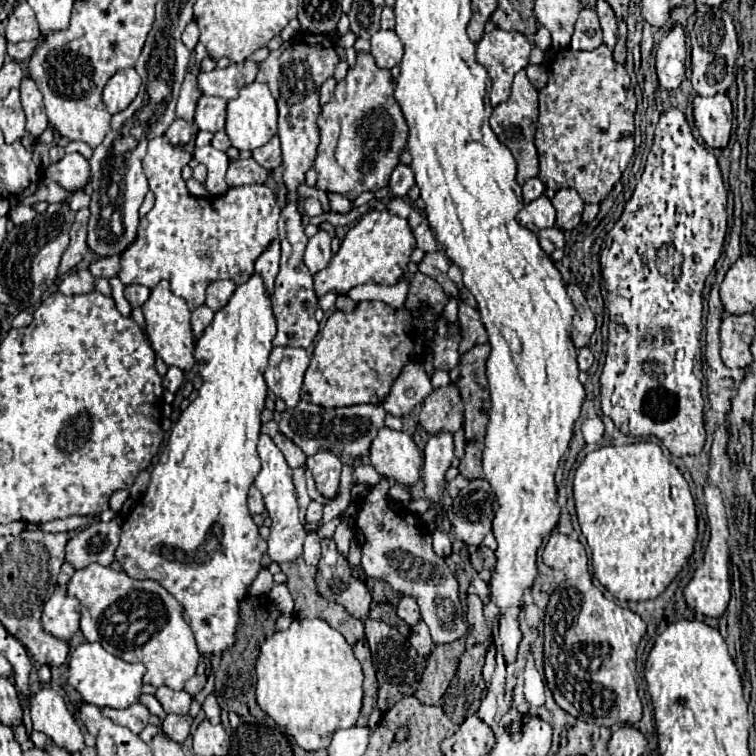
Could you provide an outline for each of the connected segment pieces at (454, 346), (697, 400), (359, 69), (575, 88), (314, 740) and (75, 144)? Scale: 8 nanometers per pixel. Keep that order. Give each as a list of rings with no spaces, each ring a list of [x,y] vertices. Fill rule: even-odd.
[[[404,271],[400,281],[408,281],[408,297],[400,309],[394,309],[382,301],[360,301],[354,311],[334,311],[314,347],[310,367],[302,385],[302,399],[322,407],[346,407],[358,403],[382,403],[390,393],[392,383],[400,375],[406,363],[420,361],[430,349],[436,369],[450,371],[460,363],[460,325],[448,323],[442,311],[448,303],[448,295],[442,285],[424,273]],[[428,303],[436,311],[434,337],[428,339],[426,321],[420,305]]]
[[[678,109],[664,111],[660,115],[658,125],[656,125],[654,143],[652,143],[652,149],[648,153],[644,173],[642,173],[642,177],[640,177],[630,201],[626,203],[622,217],[616,221],[616,225],[608,233],[612,243],[610,243],[608,257],[602,261],[602,279],[604,279],[604,289],[606,289],[604,305],[606,305],[608,317],[610,317],[610,321],[608,321],[608,341],[606,341],[606,345],[608,345],[606,347],[606,365],[604,365],[602,375],[600,375],[602,411],[604,411],[606,417],[610,417],[614,421],[614,425],[624,435],[632,435],[632,437],[654,435],[668,447],[668,451],[674,457],[698,455],[702,451],[702,447],[704,447],[704,441],[706,441],[704,413],[702,413],[704,401],[702,401],[702,393],[700,393],[700,389],[702,389],[702,343],[700,343],[700,333],[702,333],[702,289],[704,289],[704,279],[714,269],[714,263],[718,261],[718,257],[722,253],[722,245],[724,245],[724,237],[726,237],[726,229],[728,228],[727,196],[728,190],[724,187],[716,155],[712,151],[706,151],[706,147],[702,147],[694,139],[692,129],[688,127],[686,117],[684,117],[682,111],[678,111]]]
[[[358,53],[356,65],[348,69],[346,79],[336,85],[332,101],[322,107],[318,117],[320,145],[314,159],[314,169],[318,173],[316,181],[318,189],[326,193],[340,193],[346,195],[350,201],[354,201],[364,191],[378,191],[382,187],[388,187],[390,173],[400,163],[400,153],[406,149],[406,137],[408,137],[402,109],[392,97],[392,93],[394,93],[394,83],[390,71],[376,67],[376,61],[370,53]]]
[[[600,45],[594,51],[566,49],[556,55],[548,73],[550,81],[546,89],[540,91],[540,119],[536,129],[536,147],[540,157],[538,179],[552,191],[572,187],[584,203],[600,203],[620,181],[622,171],[634,153],[634,87],[624,65],[618,65],[612,59],[612,51],[606,45]]]
[[[294,619],[286,631],[278,631],[266,639],[260,647],[256,661],[256,699],[262,711],[266,711],[280,727],[284,727],[306,751],[326,749],[334,731],[356,725],[362,707],[362,667],[354,657],[352,647],[342,633],[332,629],[322,619]]]
[[[72,141],[66,145],[66,153],[74,153],[74,151],[84,155],[86,159],[90,159],[90,155],[92,155],[92,147],[88,147],[84,141]]]

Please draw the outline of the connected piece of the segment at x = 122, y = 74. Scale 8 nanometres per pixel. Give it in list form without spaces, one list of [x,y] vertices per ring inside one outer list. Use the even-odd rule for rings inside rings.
[[[122,69],[122,71],[114,73],[102,91],[102,101],[104,101],[106,109],[112,115],[126,109],[134,101],[140,85],[142,85],[142,81],[140,81],[136,69]]]

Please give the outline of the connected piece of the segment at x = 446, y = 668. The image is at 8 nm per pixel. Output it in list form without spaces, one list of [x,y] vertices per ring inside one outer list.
[[[458,639],[450,645],[436,645],[428,657],[428,665],[424,669],[422,681],[418,685],[418,701],[426,703],[426,705],[438,705],[444,695],[444,691],[448,689],[456,667],[458,667],[458,659],[464,653],[466,641]]]

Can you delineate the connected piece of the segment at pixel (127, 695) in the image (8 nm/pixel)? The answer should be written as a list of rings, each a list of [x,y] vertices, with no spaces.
[[[82,643],[70,655],[68,683],[82,695],[86,703],[94,703],[98,707],[126,709],[142,695],[144,673],[146,667],[142,663],[126,663],[120,657],[110,655],[100,643]]]

